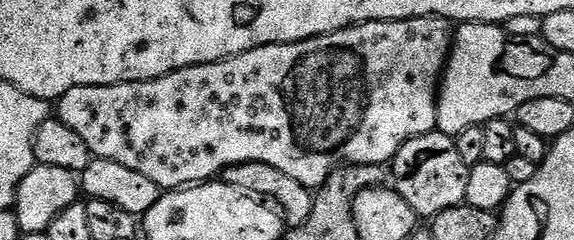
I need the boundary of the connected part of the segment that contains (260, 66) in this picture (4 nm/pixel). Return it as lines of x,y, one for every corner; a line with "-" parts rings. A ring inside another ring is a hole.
447,18
361,22
358,26
347,26
344,30
323,34
310,40
263,46
221,62
175,70
166,76
154,79
153,82
123,82
117,86
70,88
70,92
66,92
58,100
58,106
60,106
58,117
62,124
66,124
66,128
70,128
70,132
75,132
80,139
86,140
86,148
90,148
93,158
114,160
114,164
134,168
134,172
146,176
146,180
154,180
154,184
164,192
187,188
193,184
203,184
215,179
227,166
237,166
247,162
270,164
270,168
278,168
278,172
286,172
286,176
298,180
298,184
319,188
324,185
324,181
331,176
333,170
341,166
384,166
391,163
397,152
412,138
430,134
436,130
436,96
448,60
448,52
452,49
453,37
454,26

